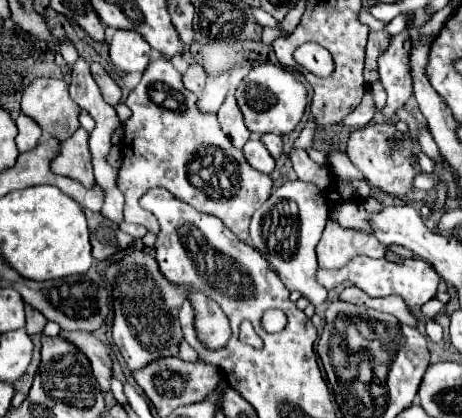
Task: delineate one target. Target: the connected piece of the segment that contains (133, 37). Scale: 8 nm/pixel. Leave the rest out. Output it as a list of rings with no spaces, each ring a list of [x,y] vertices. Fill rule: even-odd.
[[[115,31],[109,43],[109,55],[119,71],[143,73],[151,57],[151,47],[135,31]]]

